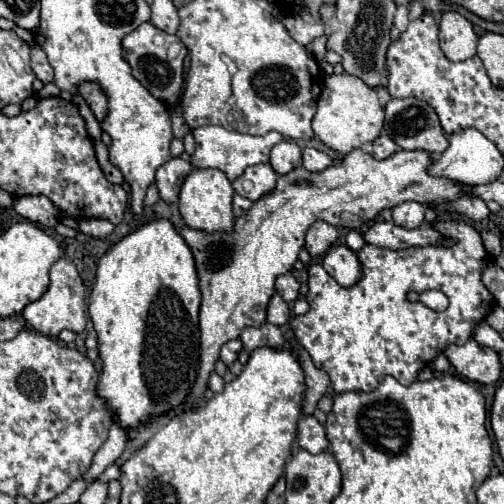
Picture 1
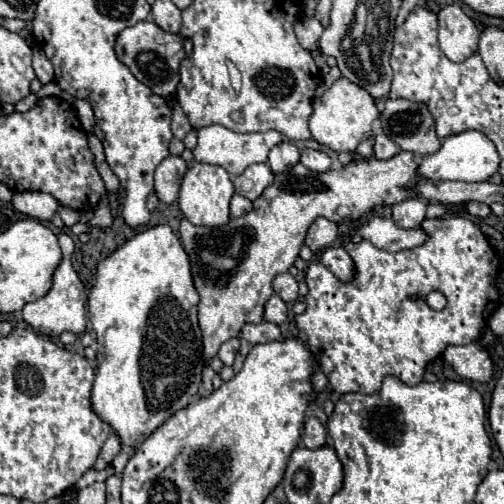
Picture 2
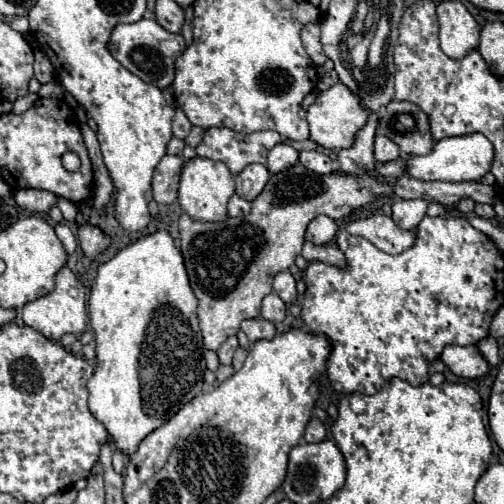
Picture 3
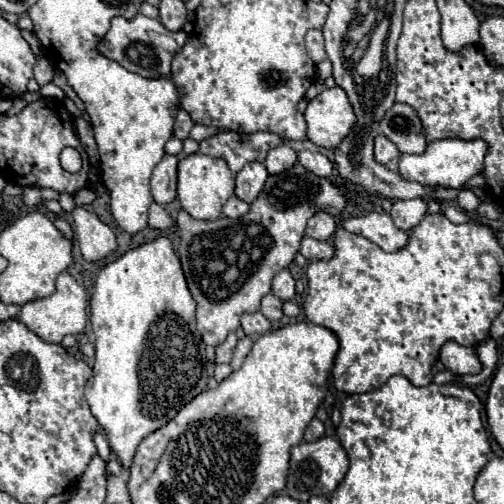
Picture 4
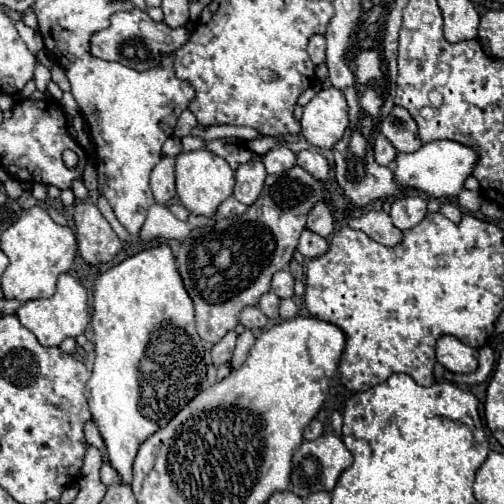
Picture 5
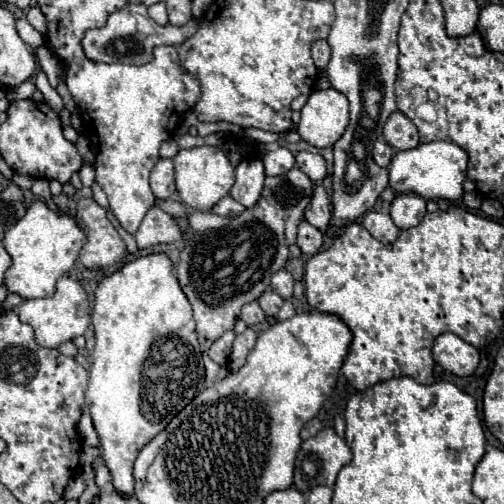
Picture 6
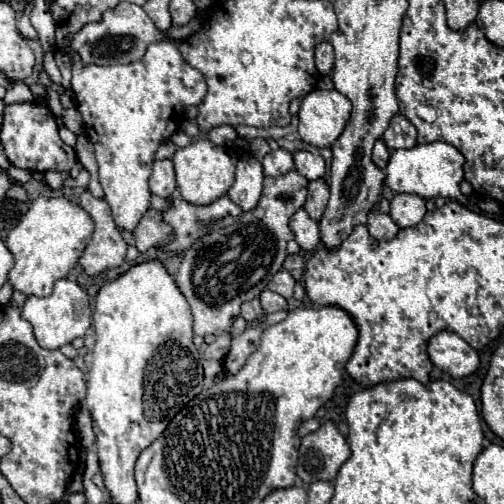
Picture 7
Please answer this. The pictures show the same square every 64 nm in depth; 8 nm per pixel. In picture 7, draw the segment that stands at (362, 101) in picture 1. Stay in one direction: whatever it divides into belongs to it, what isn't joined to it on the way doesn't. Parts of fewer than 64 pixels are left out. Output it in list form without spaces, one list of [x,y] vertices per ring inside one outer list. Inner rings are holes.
[[[312,90],[302,100],[298,112],[298,134],[316,148],[328,148],[338,140],[344,124],[348,124],[350,112],[350,100],[338,90]]]

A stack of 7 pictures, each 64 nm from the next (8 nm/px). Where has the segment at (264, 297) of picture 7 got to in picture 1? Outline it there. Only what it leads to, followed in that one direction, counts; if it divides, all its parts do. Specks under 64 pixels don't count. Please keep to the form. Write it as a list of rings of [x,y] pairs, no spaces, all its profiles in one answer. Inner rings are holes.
[[[274,294],[268,304],[268,322],[282,326],[288,320],[290,320],[290,306],[284,302],[284,298],[280,294]]]

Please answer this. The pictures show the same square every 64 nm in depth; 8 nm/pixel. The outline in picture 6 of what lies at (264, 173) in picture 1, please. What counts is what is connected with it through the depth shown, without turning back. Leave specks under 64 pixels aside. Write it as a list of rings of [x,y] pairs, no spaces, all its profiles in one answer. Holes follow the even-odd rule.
[[[260,158],[242,160],[235,167],[235,182],[230,190],[230,196],[244,204],[246,208],[254,206],[260,198],[264,186],[264,164]]]

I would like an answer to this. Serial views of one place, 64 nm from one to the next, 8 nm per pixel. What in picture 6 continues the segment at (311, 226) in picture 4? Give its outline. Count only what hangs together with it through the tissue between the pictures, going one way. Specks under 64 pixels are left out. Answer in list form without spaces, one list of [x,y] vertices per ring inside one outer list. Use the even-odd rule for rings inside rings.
[[[316,186],[314,188],[314,198],[310,202],[310,206],[306,208],[306,220],[320,228],[320,232],[328,232],[328,226],[330,226],[330,202],[328,202],[328,196],[324,192],[322,186]]]

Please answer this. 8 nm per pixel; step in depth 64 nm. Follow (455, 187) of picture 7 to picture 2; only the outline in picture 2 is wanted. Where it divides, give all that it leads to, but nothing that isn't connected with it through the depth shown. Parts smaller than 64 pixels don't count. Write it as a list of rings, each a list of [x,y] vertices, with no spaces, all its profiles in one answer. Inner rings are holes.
[[[468,130],[456,136],[444,138],[442,148],[432,156],[424,156],[420,162],[420,174],[434,182],[440,182],[440,180],[486,182],[492,174],[498,172],[498,168],[500,168],[500,156],[496,152],[496,146],[482,132],[476,132],[476,130]]]

